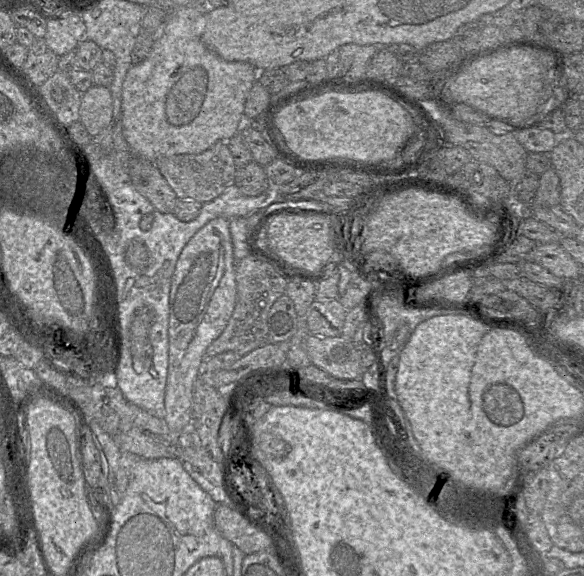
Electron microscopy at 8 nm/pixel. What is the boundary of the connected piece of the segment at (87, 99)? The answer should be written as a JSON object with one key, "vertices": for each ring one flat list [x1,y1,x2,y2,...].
{"vertices":[[93,85,81,95,79,121,91,137,97,136,111,124,112,115,110,88]]}

